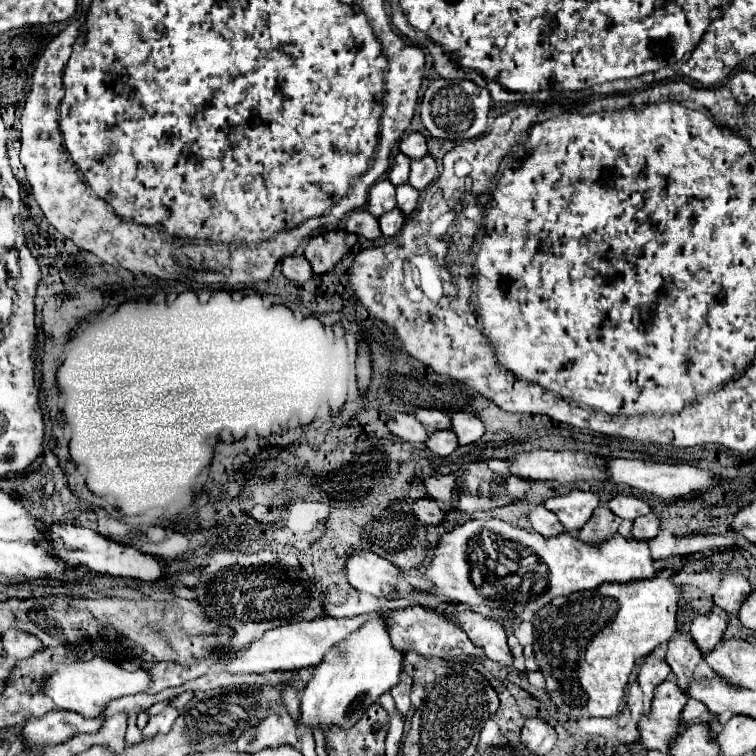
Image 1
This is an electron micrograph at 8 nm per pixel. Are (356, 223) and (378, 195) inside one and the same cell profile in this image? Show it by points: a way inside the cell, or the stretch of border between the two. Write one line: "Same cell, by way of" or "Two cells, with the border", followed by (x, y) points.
Two cells, with the border (365, 206), (373, 216), (376, 216), (379, 219)

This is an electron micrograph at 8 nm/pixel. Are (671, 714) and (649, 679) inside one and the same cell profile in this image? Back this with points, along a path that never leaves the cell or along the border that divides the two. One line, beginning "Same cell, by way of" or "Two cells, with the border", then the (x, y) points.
Two cells, with the border (642, 715), (646, 715), (651, 709), (655, 688), (667, 679)

